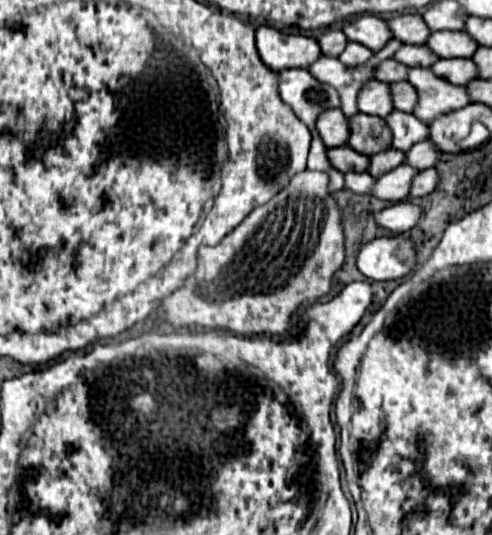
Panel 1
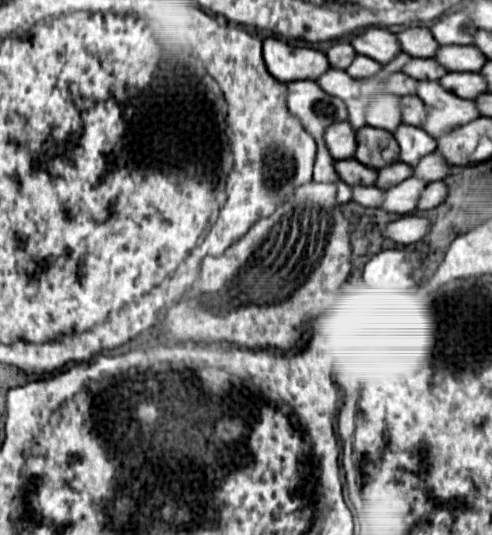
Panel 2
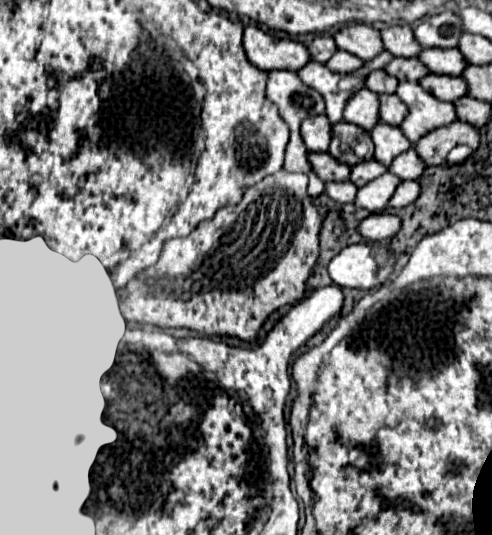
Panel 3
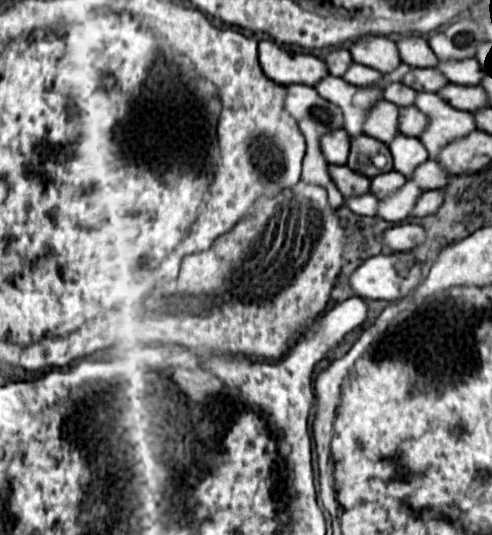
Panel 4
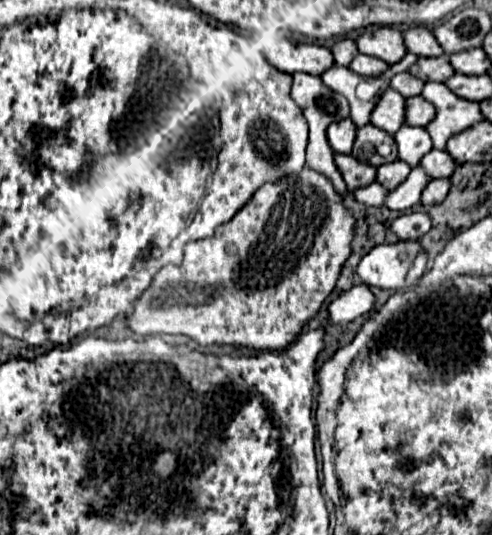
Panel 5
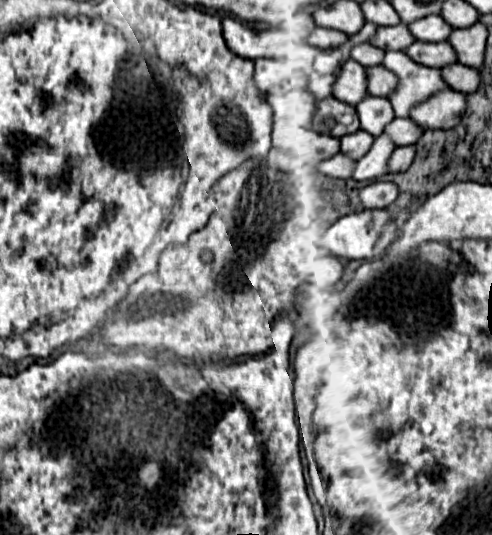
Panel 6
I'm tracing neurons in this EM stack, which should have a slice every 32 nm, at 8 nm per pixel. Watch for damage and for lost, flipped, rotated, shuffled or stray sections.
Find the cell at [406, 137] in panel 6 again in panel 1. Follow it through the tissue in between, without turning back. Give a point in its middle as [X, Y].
[422, 156]

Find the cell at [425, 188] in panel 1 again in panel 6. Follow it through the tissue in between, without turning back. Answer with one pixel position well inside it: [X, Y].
[400, 163]

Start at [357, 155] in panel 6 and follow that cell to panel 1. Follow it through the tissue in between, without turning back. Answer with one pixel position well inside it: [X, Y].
[379, 164]

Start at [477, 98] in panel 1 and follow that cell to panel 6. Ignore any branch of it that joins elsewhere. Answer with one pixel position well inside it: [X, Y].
[466, 80]

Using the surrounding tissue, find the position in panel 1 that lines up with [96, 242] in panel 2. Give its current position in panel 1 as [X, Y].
[91, 232]

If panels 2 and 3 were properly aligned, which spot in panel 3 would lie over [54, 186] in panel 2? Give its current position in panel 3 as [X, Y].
[26, 158]

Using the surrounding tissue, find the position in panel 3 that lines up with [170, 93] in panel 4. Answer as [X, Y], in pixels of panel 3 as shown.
[155, 76]

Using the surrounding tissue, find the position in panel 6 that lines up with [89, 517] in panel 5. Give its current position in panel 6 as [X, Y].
[78, 531]

